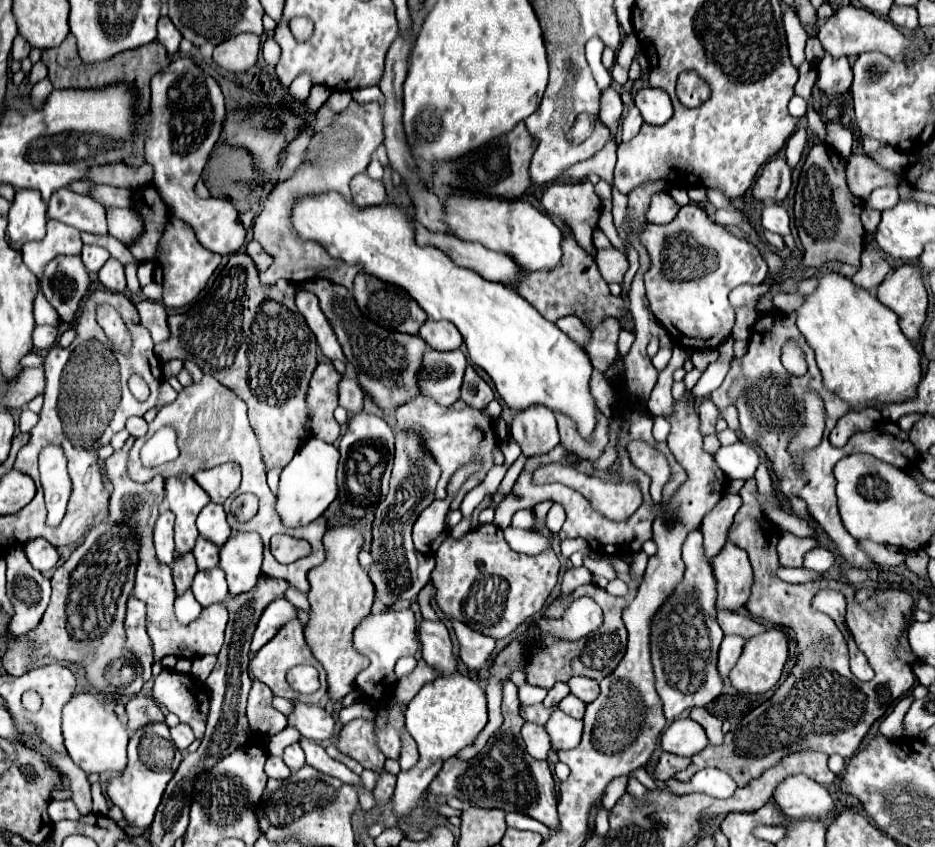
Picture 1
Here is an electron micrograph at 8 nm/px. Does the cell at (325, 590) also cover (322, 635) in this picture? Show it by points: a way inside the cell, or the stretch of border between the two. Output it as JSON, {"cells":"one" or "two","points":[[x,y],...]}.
{"cells":"one","points":[[324,614]]}

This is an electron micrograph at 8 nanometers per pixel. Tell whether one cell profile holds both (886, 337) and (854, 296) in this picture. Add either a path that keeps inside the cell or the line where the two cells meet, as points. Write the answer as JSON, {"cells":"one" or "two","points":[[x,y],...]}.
{"cells":"one","points":[[860,323]]}

